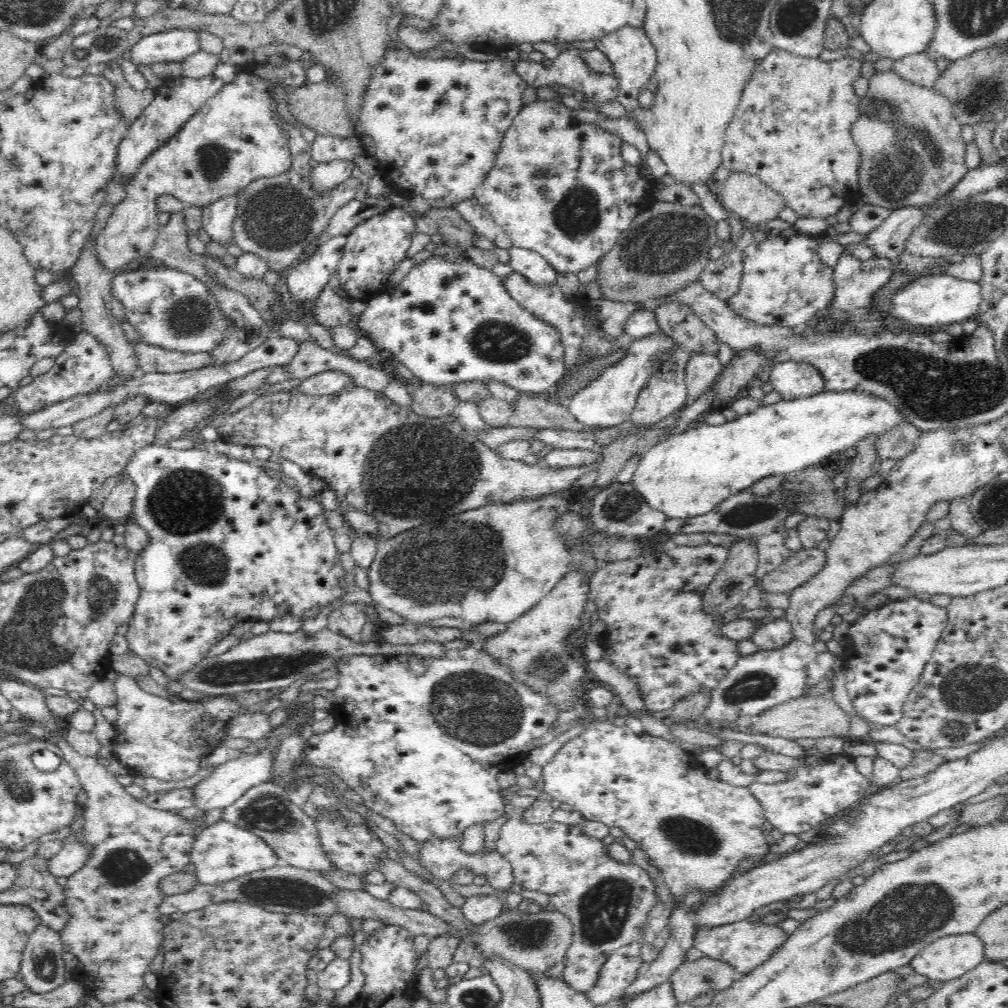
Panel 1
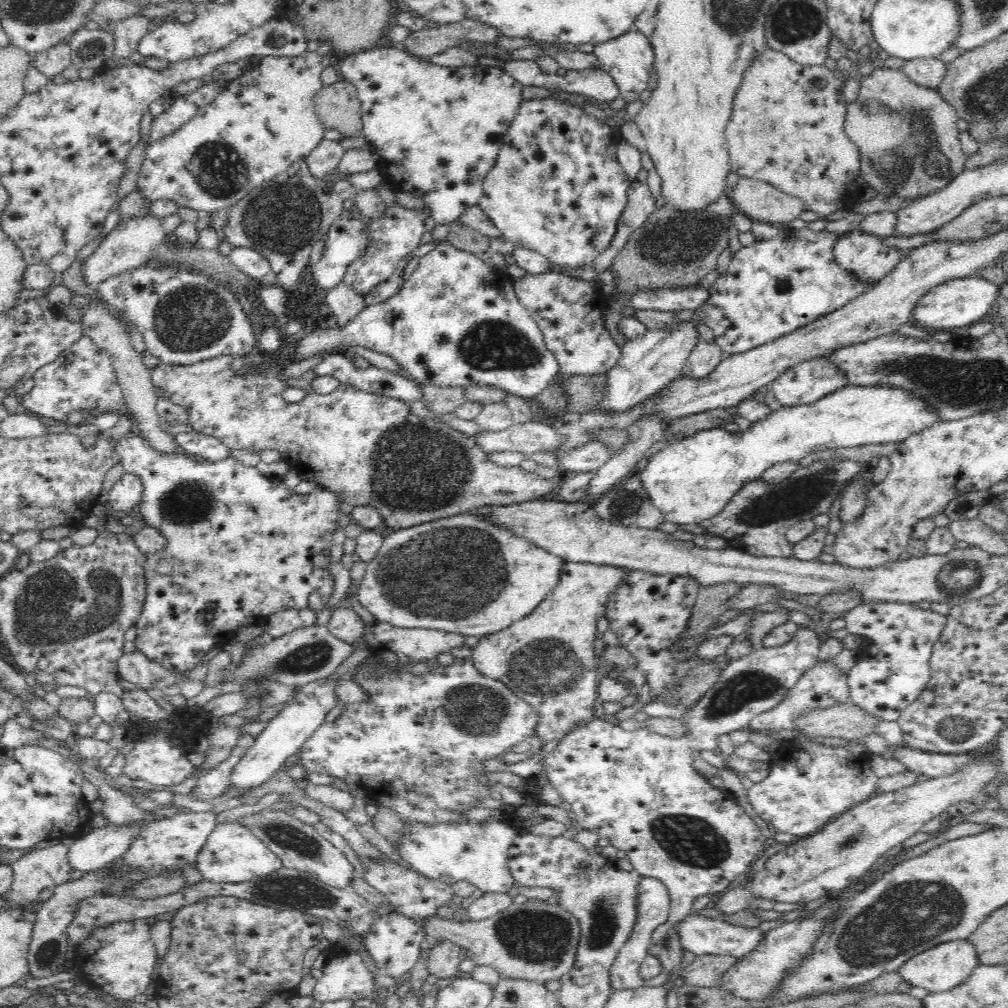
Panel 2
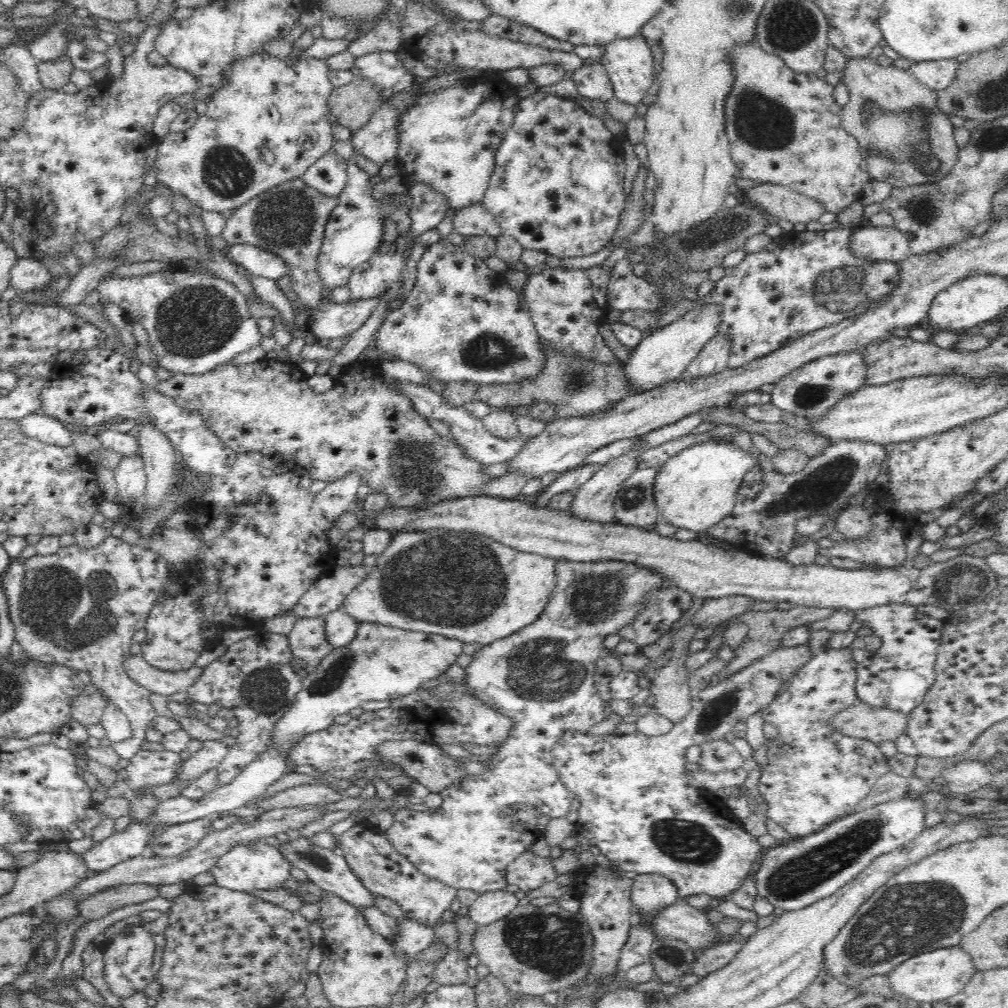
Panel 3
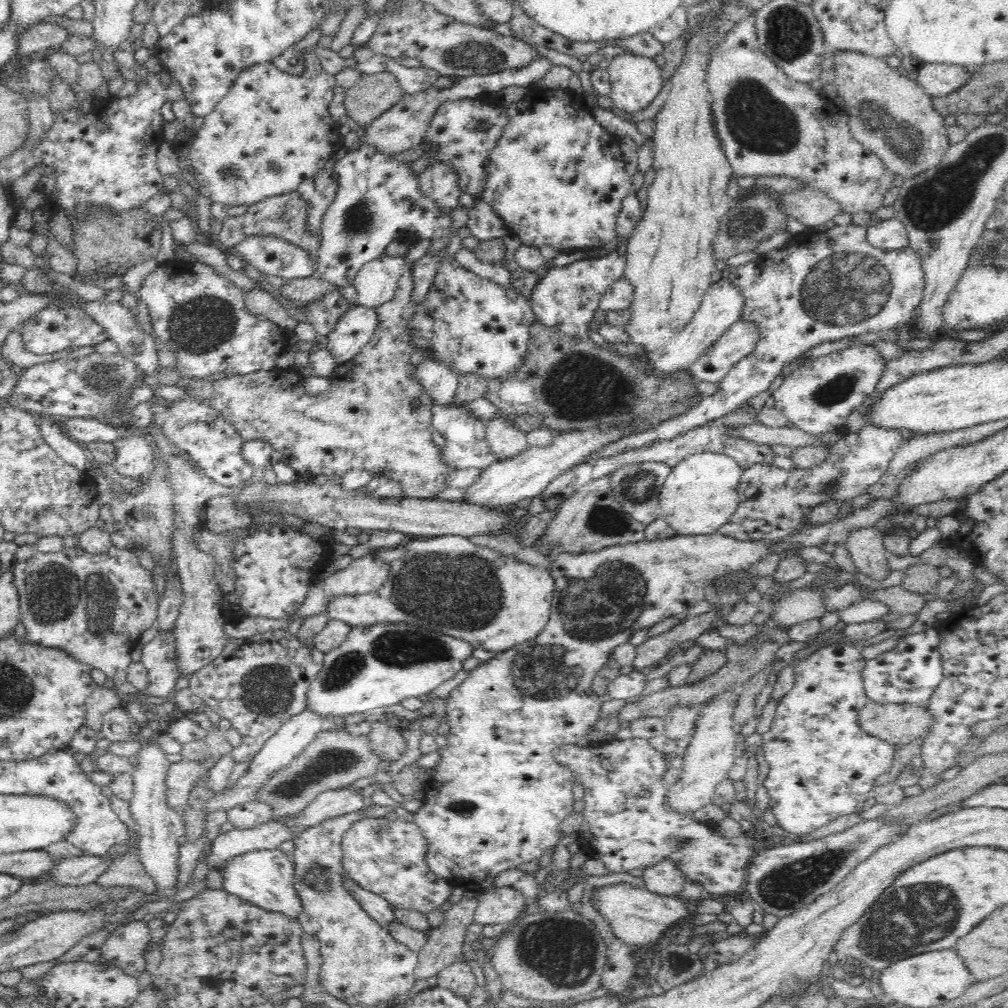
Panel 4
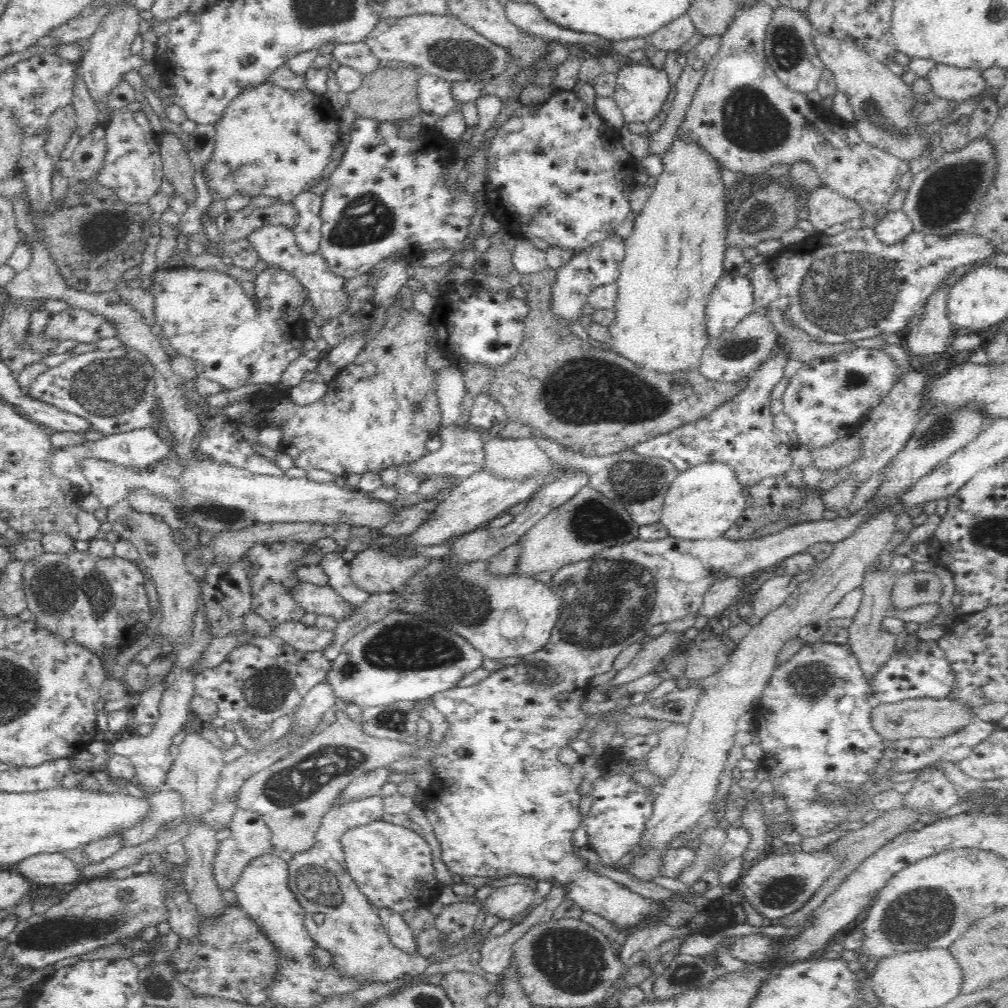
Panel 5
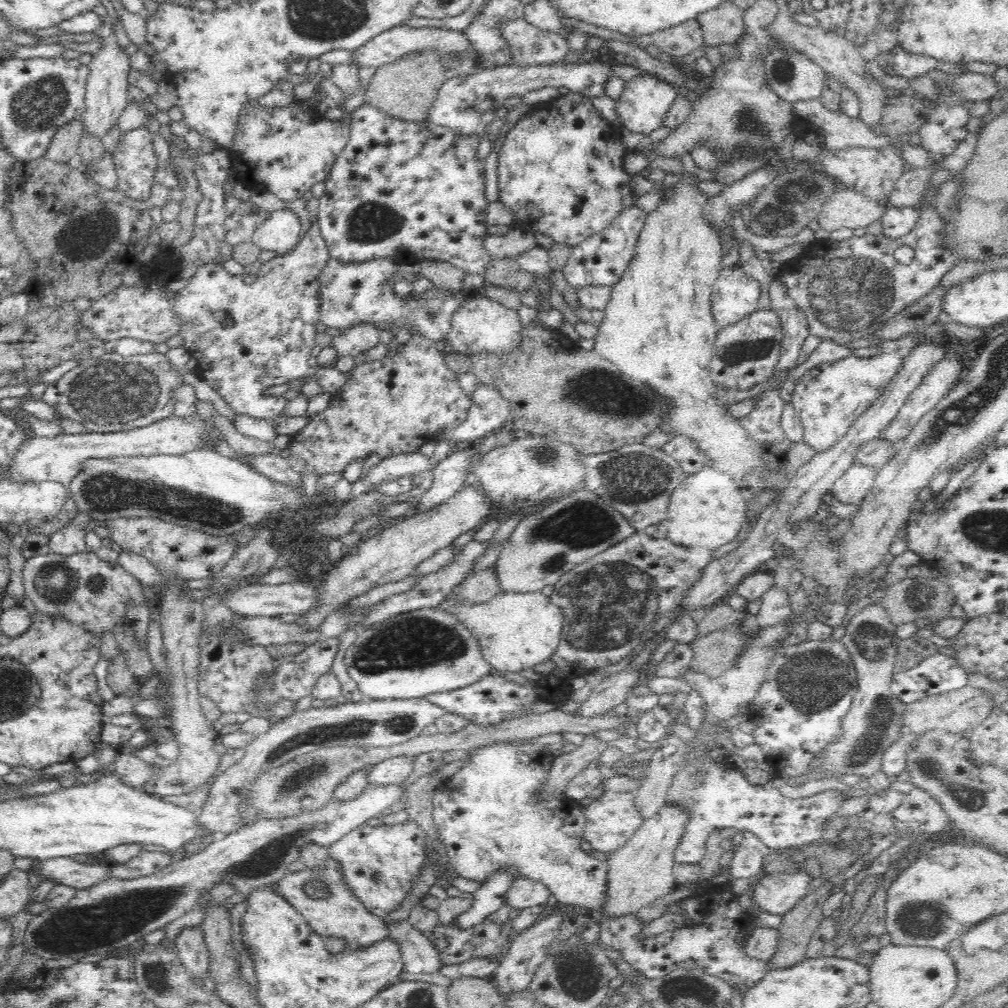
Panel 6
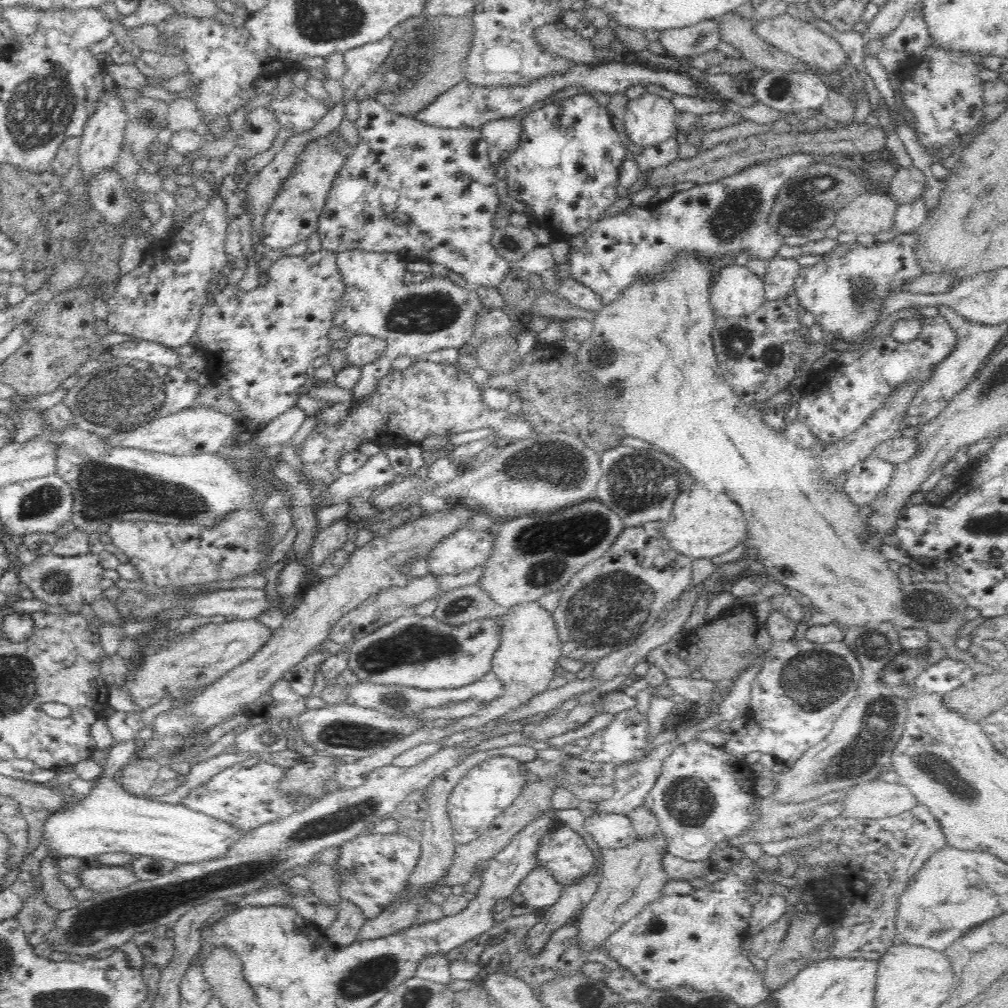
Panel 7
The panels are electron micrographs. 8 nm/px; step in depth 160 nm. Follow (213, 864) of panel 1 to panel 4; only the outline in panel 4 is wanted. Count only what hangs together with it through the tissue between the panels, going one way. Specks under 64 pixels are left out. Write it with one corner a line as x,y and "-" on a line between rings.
280,849
253,850
236,856
226,863
226,870
221,873
226,892
264,910
285,914
288,918
298,919
303,914
301,898
294,888
294,863
290,855

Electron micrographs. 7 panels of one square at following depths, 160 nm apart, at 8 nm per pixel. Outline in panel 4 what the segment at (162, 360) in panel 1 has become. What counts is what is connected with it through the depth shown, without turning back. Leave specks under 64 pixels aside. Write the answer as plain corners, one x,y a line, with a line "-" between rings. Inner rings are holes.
406,262
404,270
402,270
402,276
398,280
398,288
394,294
394,298
391,298
388,302
384,302
382,306
378,306
377,314
379,317
379,323
370,338
370,342
362,349
362,352
355,356
350,362
345,362
344,364
338,365
328,376
331,382
330,388
318,394
316,396
310,396
304,389
303,380
304,377
298,372
291,370
285,365
279,364
279,366
272,370
258,370
258,372
252,372
252,374
246,374
246,376
224,376
214,382
201,381
200,379
194,379
190,386
183,388
188,393
188,396
199,400
201,403
205,403
206,406
211,406
218,410
219,413
224,415
224,418
231,422
236,431
240,433
242,441
248,442
254,439
262,439
268,441
274,447
274,450
278,450
283,456
284,461
288,466
291,466
298,472
301,478
310,479
316,476
338,476
342,477
346,472
350,470
367,470
372,473
372,476
377,476
380,478
383,472
391,472
391,478
400,483
403,489
403,496
419,498
419,499
434,499
437,494
442,492
447,486
445,486
445,478
456,468
452,468
444,462
441,457
441,452
443,447
438,447
432,442
432,433
434,431
432,424
432,406
434,406
433,398
422,389
422,384
420,381
414,377
414,370
416,366
410,363
410,356
414,351
414,341
410,337
410,322
415,316
417,310
417,304
412,301
412,294
414,292
414,281
412,278
412,267
-
413,398
419,399
421,402
420,408
416,411
414,407
411,406
410,401

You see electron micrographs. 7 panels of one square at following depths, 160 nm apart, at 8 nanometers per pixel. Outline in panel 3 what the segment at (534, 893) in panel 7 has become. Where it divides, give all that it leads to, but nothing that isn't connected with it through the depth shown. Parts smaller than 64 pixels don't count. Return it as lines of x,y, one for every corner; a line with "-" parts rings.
513,888
486,892
478,895
467,914
478,926
494,924
518,906
519,898
520,894

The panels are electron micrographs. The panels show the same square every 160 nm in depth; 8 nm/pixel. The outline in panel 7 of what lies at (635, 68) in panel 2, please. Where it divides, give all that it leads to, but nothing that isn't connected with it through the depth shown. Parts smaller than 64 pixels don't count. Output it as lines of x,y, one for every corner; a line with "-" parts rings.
647,92
641,98
628,102
624,116
625,133
632,144
637,144
642,148
656,146
664,141
669,142
674,137
673,134
677,129
676,114
677,111
670,100

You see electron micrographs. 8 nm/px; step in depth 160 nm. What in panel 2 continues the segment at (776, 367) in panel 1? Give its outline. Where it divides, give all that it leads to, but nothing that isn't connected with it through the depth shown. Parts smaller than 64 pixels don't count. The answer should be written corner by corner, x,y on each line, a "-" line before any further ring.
818,357
790,367
770,388
781,406
800,406
818,402
847,385
842,370
828,357

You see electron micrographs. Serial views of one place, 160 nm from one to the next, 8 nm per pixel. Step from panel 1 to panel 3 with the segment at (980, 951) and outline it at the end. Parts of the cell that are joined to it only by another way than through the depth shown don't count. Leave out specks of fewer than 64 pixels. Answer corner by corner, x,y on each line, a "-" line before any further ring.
952,946
914,955
902,964
895,966
887,977
889,985
895,993
918,1003
932,1004
959,994
976,971
971,956
962,947

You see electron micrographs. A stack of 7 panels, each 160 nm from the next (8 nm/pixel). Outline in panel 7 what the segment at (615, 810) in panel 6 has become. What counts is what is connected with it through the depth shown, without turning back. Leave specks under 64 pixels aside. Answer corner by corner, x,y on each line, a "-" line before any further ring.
589,813
583,826
600,849
624,848
637,840
637,832
626,814

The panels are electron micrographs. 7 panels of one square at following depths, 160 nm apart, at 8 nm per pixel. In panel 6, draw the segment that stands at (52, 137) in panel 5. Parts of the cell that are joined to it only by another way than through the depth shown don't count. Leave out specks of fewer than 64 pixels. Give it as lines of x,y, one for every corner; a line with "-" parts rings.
74,120
62,126
54,138
50,140
45,157
59,164
67,164
66,162
72,160
78,153
82,132
81,120

